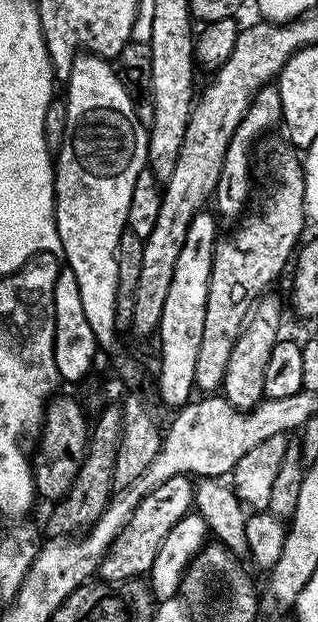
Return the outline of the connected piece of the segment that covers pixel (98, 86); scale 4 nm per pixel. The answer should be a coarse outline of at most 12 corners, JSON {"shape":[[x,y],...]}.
{"shape":[[76,54],[55,223],[96,347],[148,127],[116,67]]}

